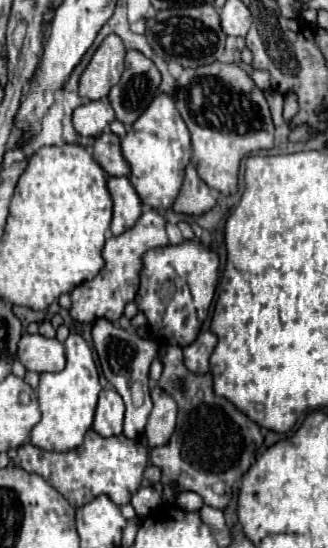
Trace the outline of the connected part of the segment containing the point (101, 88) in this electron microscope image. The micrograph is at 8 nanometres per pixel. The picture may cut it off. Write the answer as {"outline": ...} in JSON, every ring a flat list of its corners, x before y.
{"outline":[[116,34,104,38,104,42,92,54,86,70,80,76,78,94,88,100,102,100,108,96,110,88,118,84,124,70,126,48]]}

